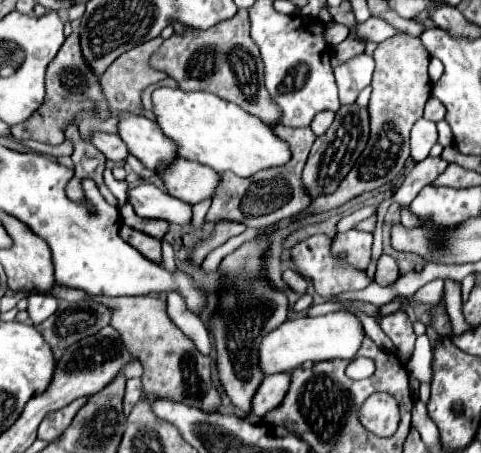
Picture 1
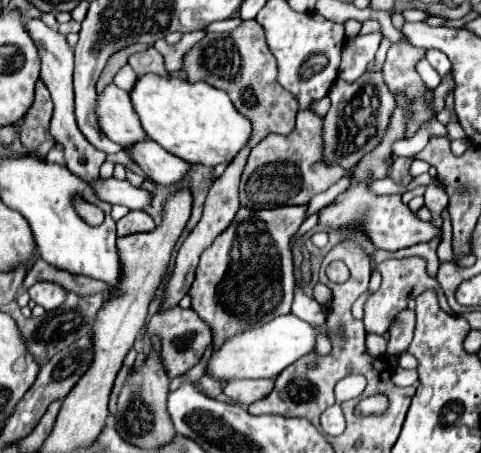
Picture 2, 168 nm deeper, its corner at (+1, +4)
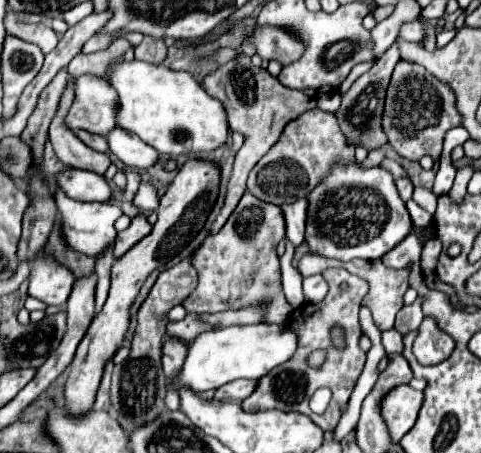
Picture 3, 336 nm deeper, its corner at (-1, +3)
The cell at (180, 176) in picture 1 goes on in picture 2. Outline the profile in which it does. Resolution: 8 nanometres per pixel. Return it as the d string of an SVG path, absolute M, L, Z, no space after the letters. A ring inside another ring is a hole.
M145 139L137 141L133 145L125 147L131 153L131 159L143 169L143 173L161 185L171 185L183 181L183 177L189 171L189 163L183 163L183 159L175 159L175 155L167 155L159 143Z

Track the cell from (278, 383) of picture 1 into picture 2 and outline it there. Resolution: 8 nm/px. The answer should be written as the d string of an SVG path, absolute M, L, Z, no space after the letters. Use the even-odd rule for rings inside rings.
M237 379L227 383L223 393L241 405L251 405L253 401L263 399L271 391L271 387L273 379Z

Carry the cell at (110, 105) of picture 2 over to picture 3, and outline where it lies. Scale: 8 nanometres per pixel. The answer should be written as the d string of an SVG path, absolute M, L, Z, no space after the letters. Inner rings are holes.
M95 76L77 78L75 102L73 102L69 116L67 116L69 128L73 128L73 130L83 128L87 132L107 136L117 126L117 120L113 120L115 114L117 114L117 94L113 92L113 86L105 78L95 78Z

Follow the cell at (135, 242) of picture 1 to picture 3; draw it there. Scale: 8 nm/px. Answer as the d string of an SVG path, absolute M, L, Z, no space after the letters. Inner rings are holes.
M187 160L183 168L177 172L173 182L169 184L167 192L159 200L157 208L157 222L149 236L139 240L131 250L127 250L121 258L115 260L111 270L111 290L109 298L103 306L103 310L93 318L93 324L89 326L89 332L81 340L77 354L67 370L67 382L65 382L65 412L73 418L81 418L93 410L95 396L103 378L105 364L117 354L117 350L123 346L123 340L127 336L127 330L131 326L131 306L135 304L135 298L149 278L149 274L169 262L175 254L179 254L193 236L203 228L207 214L211 206L215 204L219 194L219 168L211 162L203 160Z

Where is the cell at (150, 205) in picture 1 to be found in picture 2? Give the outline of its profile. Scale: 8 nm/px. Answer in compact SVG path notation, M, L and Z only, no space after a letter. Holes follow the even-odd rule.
M115 177L111 179L95 179L89 183L97 199L111 203L111 205L125 205L129 209L143 209L151 203L151 193L145 189L133 187L129 181L119 181Z

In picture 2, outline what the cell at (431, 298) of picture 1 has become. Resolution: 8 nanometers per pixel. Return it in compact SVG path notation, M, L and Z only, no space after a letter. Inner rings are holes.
M445 209L443 213L443 239L441 239L441 245L437 249L437 257L439 261L453 261L453 249L451 249L451 241L453 241L453 233L451 233L451 217L449 217L449 211Z

